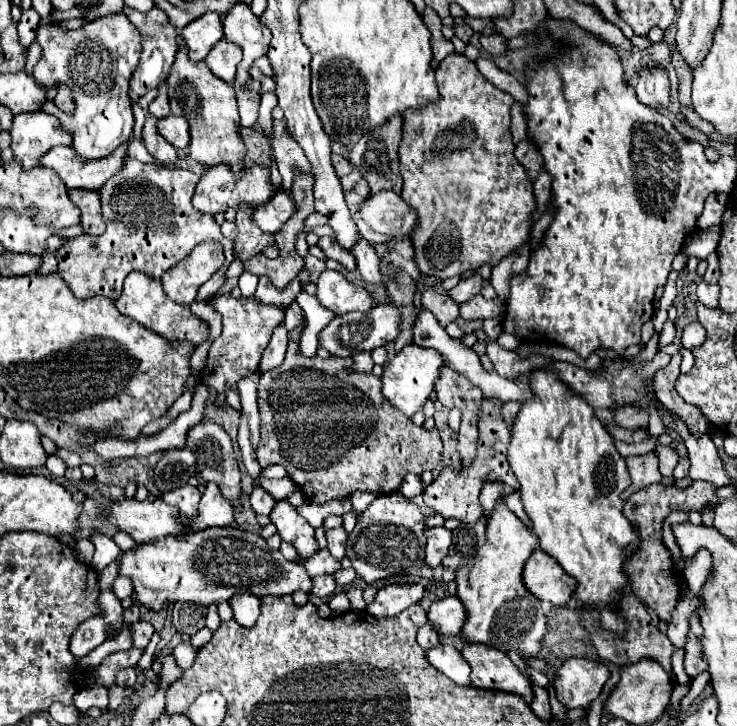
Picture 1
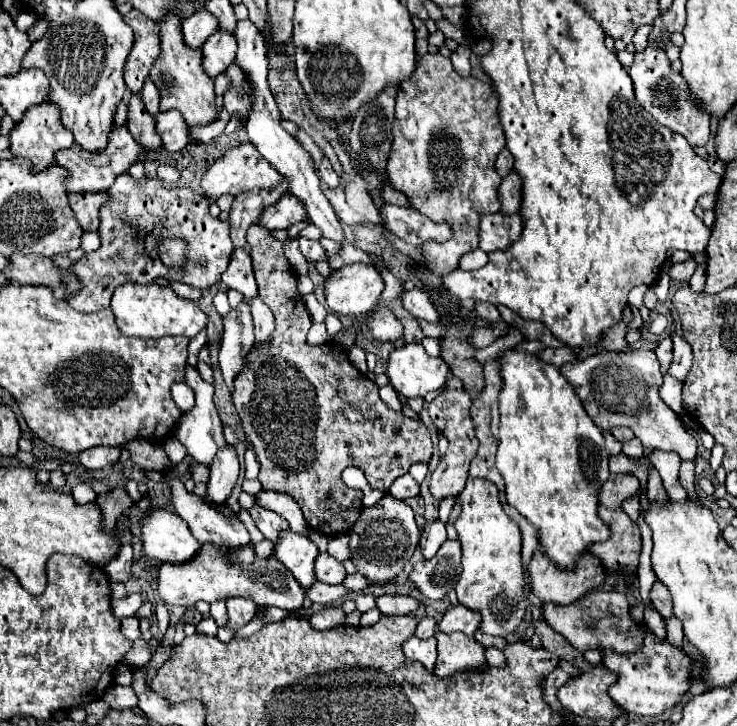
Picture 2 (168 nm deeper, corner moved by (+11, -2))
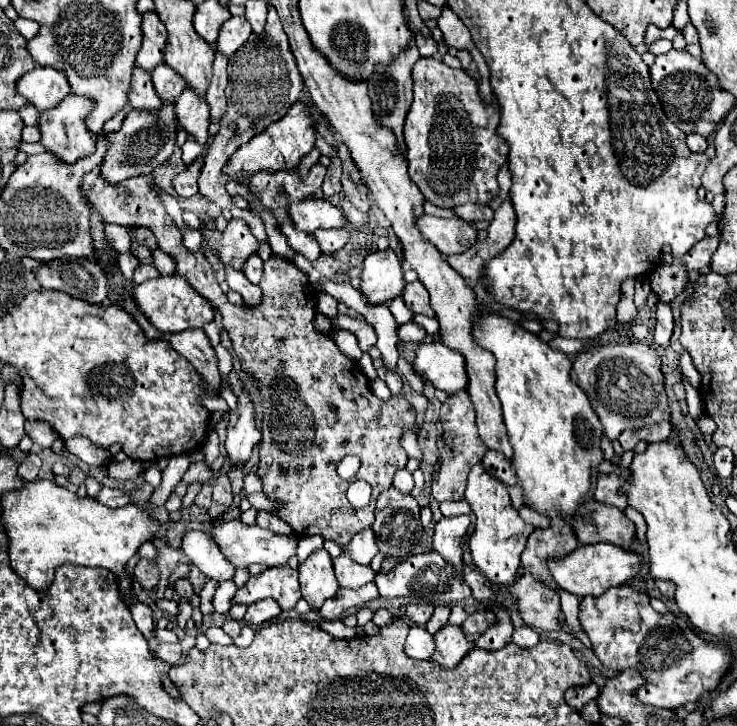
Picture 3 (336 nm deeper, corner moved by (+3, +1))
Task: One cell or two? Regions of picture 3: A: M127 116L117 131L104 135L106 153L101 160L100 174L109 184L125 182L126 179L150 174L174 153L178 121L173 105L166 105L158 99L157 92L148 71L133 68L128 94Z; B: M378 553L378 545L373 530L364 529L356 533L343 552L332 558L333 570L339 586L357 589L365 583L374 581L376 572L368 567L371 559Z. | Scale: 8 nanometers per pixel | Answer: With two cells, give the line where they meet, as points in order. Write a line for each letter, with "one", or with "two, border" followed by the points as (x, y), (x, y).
A: two, border (163, 103), (154, 112), (129, 107)
B: two, border (343, 552), (354, 561), (367, 565)

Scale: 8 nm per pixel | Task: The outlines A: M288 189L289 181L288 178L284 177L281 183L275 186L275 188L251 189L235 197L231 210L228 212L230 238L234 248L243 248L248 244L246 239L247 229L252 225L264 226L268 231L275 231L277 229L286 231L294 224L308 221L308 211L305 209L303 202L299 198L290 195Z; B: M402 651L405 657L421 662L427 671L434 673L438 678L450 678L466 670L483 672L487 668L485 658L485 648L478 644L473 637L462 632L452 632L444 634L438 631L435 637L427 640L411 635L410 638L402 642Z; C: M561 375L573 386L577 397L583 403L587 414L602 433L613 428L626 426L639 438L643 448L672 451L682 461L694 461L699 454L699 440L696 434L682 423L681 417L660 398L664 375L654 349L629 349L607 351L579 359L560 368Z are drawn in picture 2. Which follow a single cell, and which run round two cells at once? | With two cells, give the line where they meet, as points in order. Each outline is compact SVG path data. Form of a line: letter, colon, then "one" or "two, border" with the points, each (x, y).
A: two, border (287, 193), (278, 201), (270, 204), (260, 214), (255, 222), (256, 224)
B: two, border (435, 637), (437, 652), (432, 671)
C: one

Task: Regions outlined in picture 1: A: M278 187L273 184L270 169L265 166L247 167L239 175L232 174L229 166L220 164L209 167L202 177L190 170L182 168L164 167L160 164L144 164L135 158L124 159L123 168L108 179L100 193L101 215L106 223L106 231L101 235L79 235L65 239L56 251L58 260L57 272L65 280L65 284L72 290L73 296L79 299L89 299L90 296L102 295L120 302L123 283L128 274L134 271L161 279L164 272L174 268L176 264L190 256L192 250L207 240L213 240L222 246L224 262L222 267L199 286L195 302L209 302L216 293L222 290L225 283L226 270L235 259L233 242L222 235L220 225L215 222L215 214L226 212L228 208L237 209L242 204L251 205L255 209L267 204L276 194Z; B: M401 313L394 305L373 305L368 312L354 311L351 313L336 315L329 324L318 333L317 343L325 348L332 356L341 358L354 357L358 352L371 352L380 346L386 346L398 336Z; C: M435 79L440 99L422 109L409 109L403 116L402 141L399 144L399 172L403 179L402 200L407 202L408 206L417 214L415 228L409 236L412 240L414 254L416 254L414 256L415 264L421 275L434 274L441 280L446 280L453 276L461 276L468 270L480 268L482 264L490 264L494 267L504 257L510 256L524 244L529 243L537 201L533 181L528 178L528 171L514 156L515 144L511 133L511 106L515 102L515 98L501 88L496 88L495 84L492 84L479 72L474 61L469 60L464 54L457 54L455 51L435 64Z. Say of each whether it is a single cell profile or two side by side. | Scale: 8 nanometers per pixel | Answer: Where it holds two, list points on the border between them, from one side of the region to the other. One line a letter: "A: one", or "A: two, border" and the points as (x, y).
A: two, border (200, 177), (191, 197), (191, 205), (202, 213), (214, 216)
B: one
C: one

